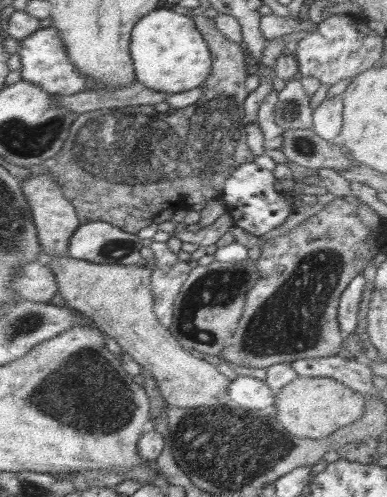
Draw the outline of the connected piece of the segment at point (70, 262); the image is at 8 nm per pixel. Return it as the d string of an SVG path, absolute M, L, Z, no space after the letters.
M41 250L37 260L52 269L56 283L58 283L58 292L68 307L89 317L90 323L98 329L102 329L107 338L114 338L118 342L123 353L130 354L142 368L152 373L169 406L194 408L234 404L233 400L228 397L228 386L230 386L231 380L219 372L213 364L208 363L205 359L196 358L189 351L186 351L155 316L153 310L155 298L150 290L151 269L146 266L98 264L69 257L48 257L43 250Z

